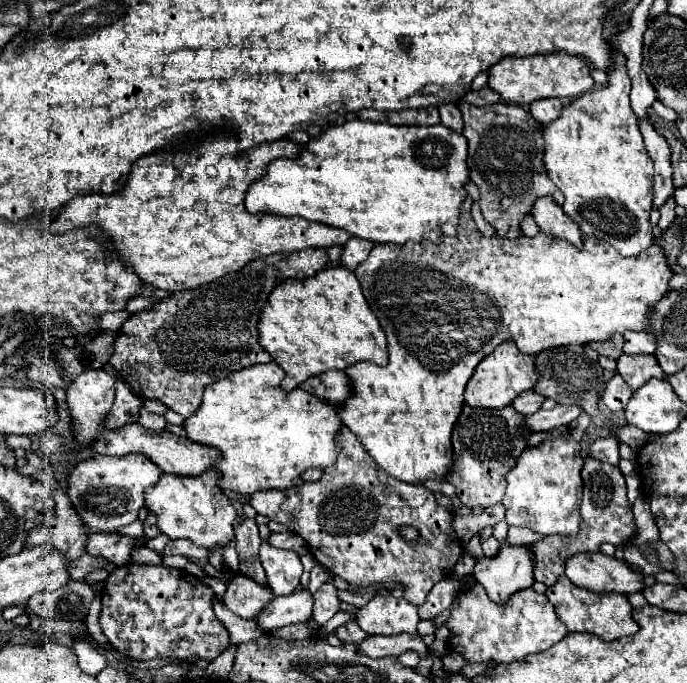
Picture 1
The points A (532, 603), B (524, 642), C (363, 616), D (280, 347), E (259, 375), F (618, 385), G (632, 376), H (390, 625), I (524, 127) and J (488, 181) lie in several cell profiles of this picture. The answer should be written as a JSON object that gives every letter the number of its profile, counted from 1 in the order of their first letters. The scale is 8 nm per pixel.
{"A":1,"B":1,"C":2,"D":3,"E":4,"F":5,"G":6,"H":2,"I":7,"J":7}

